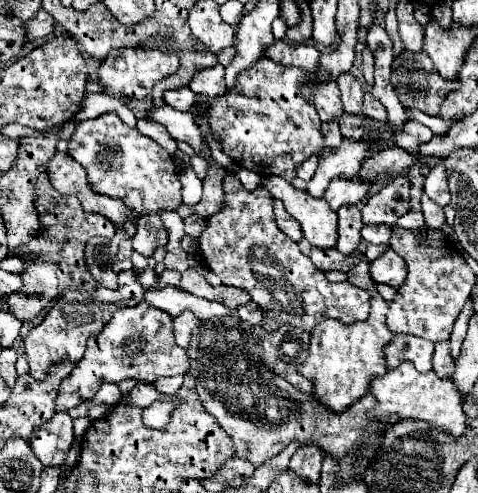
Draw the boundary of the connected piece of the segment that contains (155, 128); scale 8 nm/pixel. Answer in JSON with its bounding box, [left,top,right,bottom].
[137,119,177,153]

